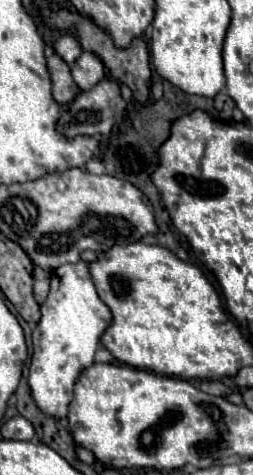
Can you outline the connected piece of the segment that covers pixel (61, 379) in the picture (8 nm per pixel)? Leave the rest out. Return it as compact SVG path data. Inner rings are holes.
M82 260L54 270L48 298L40 304L40 310L42 318L36 324L36 330L32 330L34 352L28 370L28 384L42 412L48 412L54 418L64 418L72 400L74 382L80 372L94 362L94 352L100 344L102 332L112 320L112 314L100 300L88 274L88 266Z

